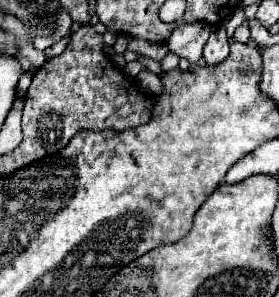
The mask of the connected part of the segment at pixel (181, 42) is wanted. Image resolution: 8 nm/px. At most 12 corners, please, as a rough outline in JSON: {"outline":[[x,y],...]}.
{"outline":[[207,22],[181,24],[167,48],[191,64],[211,34]]}

